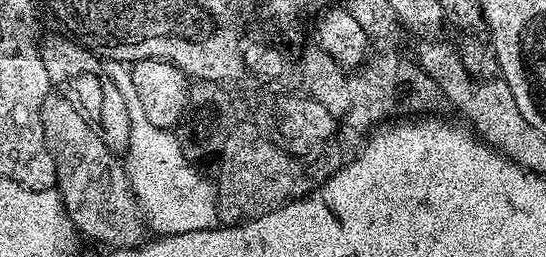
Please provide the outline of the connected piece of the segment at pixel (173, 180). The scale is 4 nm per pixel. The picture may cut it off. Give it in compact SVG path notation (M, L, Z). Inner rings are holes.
M106 61L105 67L108 79L116 83L116 88L120 95L124 95L124 103L128 107L130 138L124 154L124 164L147 226L158 225L157 232L168 237L215 228L219 224L215 182L194 170L197 168L186 158L177 136L171 130L161 129L156 127L156 123L150 122L140 104L136 83L132 83L131 66L124 61Z

